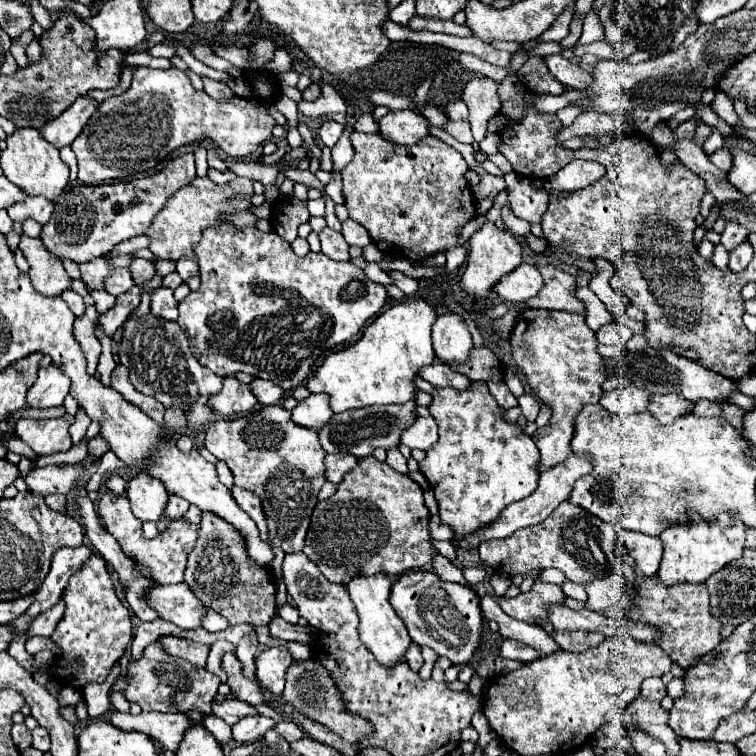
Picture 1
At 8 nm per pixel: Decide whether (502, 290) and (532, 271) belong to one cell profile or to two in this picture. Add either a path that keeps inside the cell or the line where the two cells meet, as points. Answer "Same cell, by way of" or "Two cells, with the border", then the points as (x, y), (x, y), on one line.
Same cell, by way of (520, 273)

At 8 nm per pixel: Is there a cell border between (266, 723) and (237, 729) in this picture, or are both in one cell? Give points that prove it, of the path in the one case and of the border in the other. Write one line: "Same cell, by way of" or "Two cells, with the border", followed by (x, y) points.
Same cell, by way of (259, 729)

